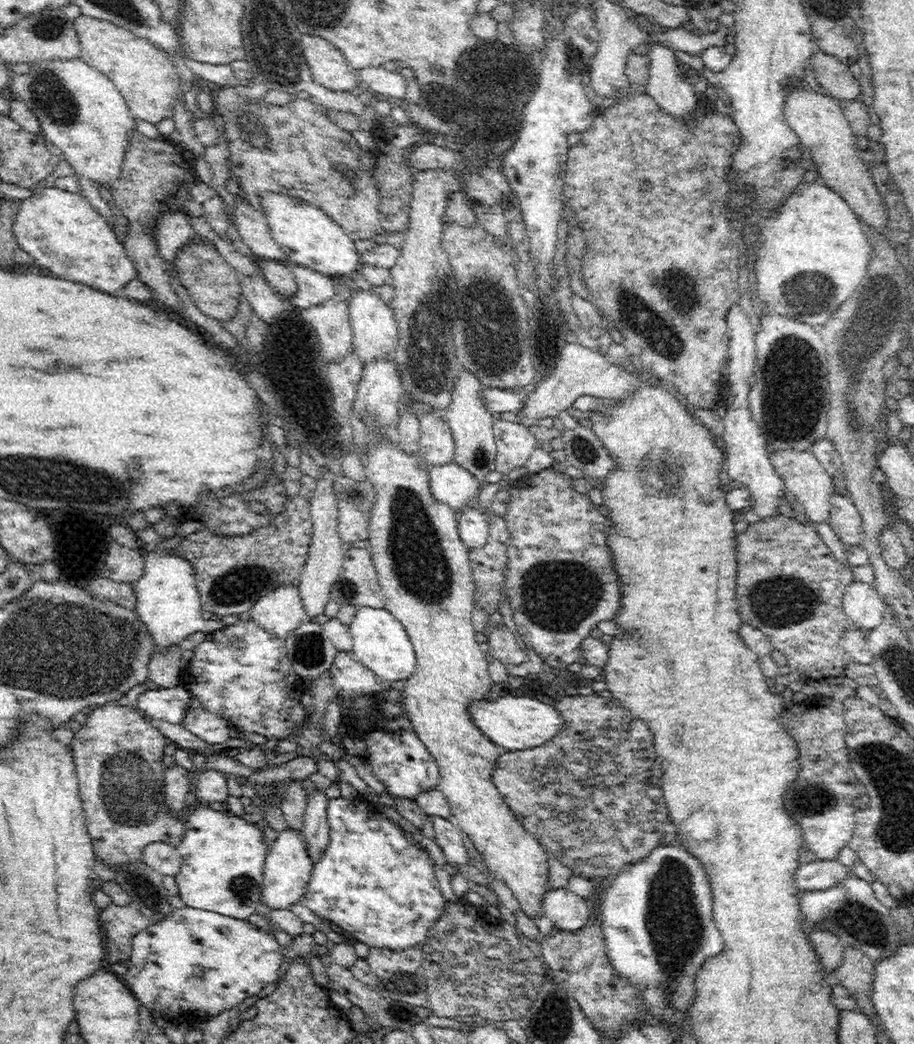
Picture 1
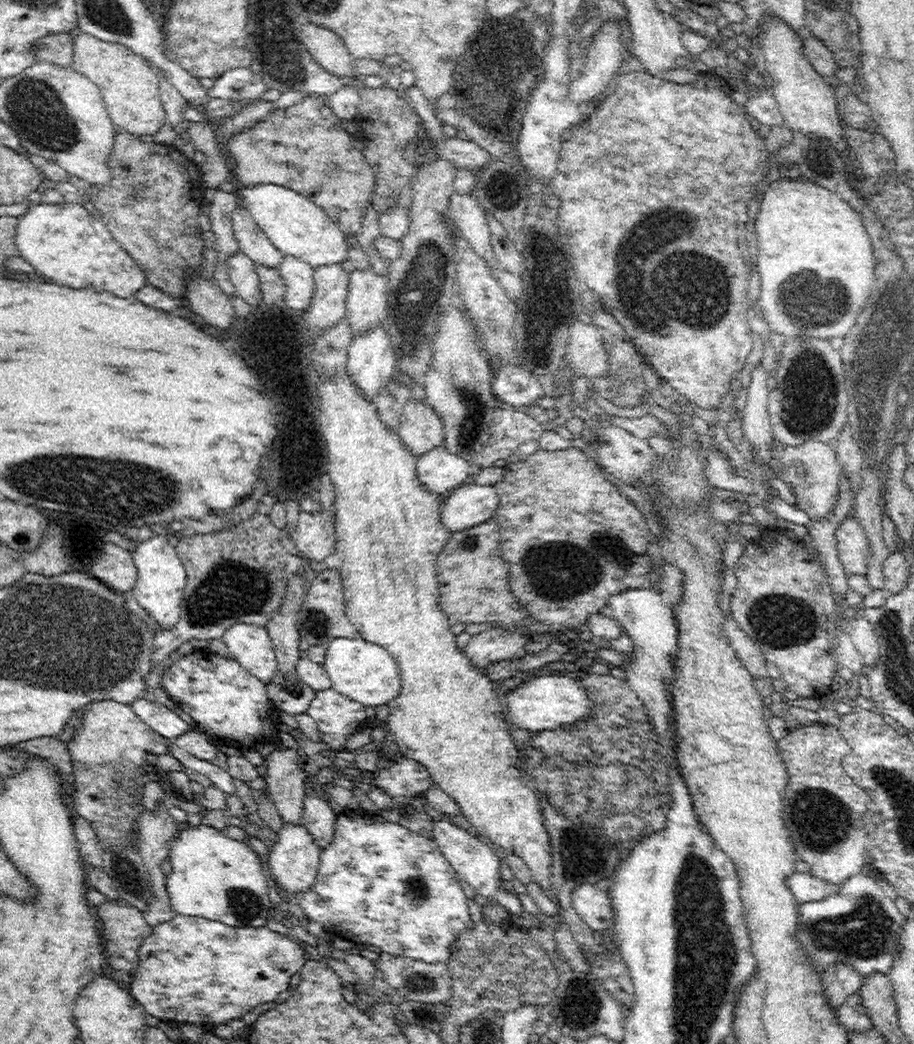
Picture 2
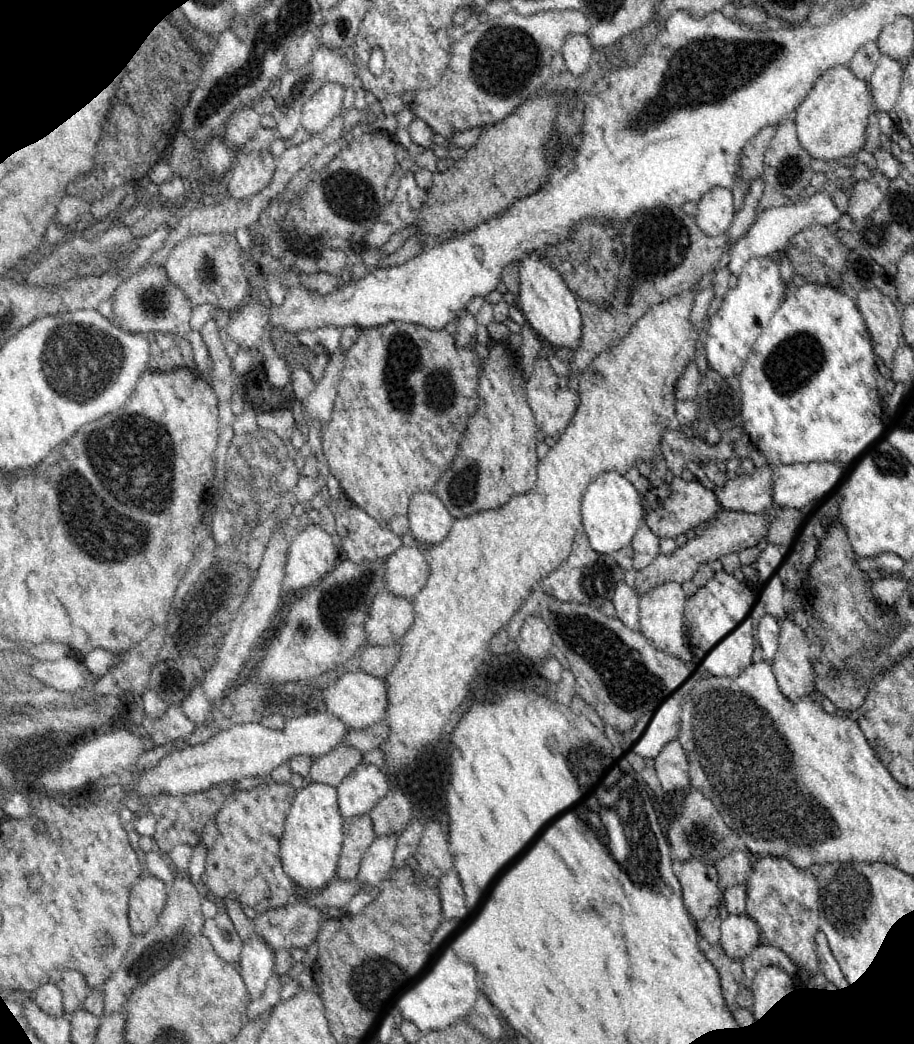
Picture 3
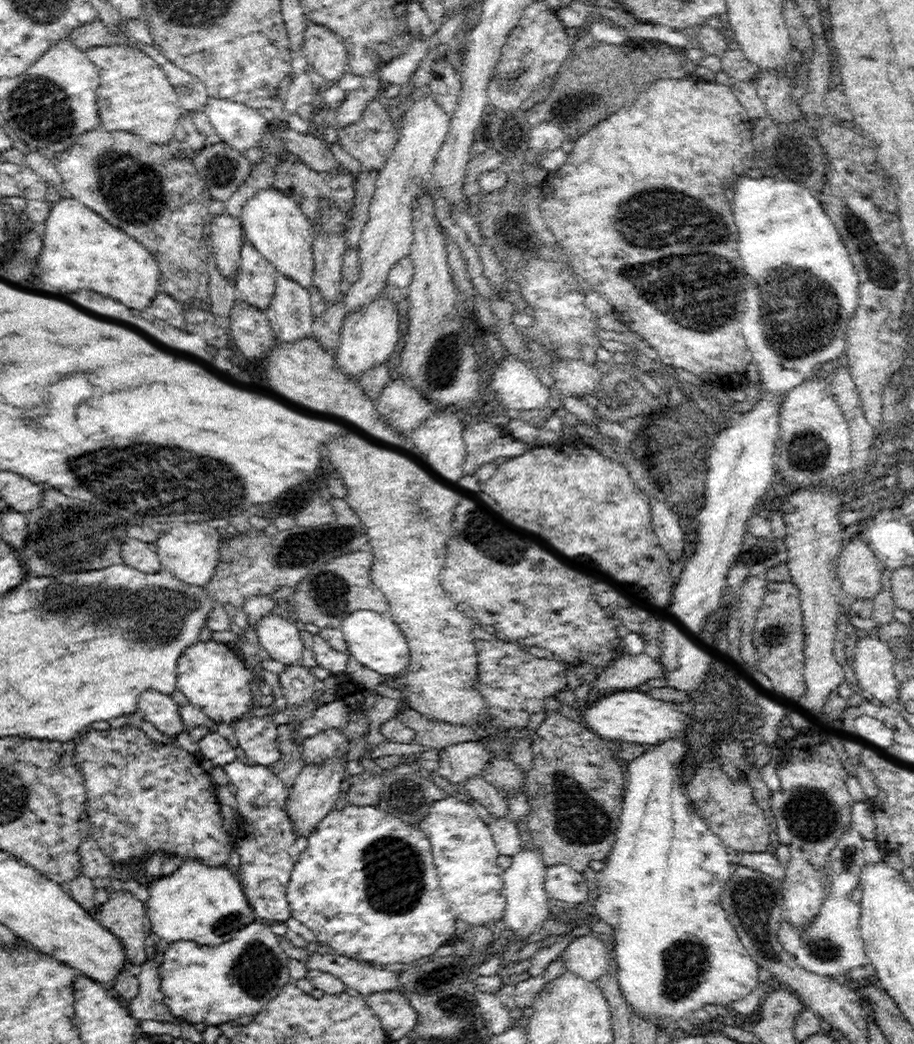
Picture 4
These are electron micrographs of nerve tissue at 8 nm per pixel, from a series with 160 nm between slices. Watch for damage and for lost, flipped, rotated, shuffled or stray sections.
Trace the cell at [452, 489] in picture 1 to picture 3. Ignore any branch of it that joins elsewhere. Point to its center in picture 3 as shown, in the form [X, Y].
[408, 570]

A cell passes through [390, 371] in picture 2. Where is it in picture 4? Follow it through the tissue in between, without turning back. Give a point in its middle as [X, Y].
[368, 337]

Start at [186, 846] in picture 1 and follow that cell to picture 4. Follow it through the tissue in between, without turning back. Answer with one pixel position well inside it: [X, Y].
[194, 903]

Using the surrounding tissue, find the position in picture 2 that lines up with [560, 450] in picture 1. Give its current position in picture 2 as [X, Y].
[562, 435]

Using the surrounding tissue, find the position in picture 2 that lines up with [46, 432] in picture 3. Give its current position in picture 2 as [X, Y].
[768, 238]

